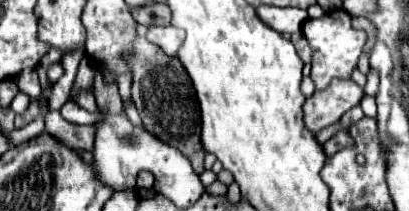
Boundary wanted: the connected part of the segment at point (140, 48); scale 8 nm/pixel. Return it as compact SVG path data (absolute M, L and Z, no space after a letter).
M141 37L135 43L131 67L133 67L133 85L131 85L133 101L143 119L145 129L157 135L157 139L161 139L163 143L177 147L191 161L193 169L201 173L203 157L205 157L205 149L199 139L201 117L199 117L195 89L183 65L179 63L177 57L167 57L159 47L155 47L145 37Z

